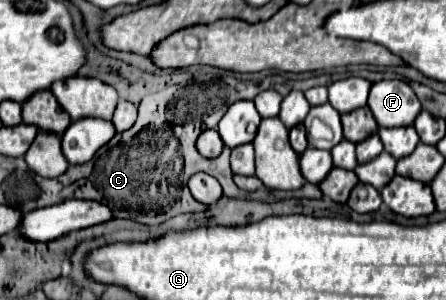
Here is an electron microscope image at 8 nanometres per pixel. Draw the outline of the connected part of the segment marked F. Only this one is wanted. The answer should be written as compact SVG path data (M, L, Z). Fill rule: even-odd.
M380 80L372 84L368 106L378 120L378 126L406 126L412 124L422 110L414 90L404 80Z

